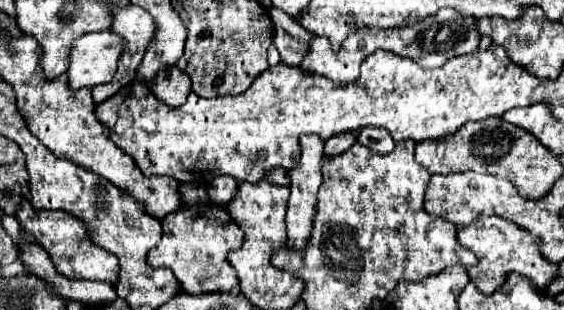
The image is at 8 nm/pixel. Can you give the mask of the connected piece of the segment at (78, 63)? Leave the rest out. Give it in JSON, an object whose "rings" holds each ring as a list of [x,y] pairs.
{"rings":[[[111,31],[87,33],[75,39],[67,67],[69,87],[79,91],[83,87],[91,89],[95,85],[109,83],[117,71],[121,43],[123,41]]]}

